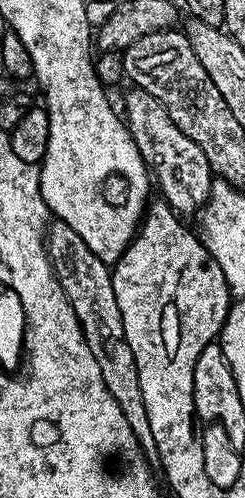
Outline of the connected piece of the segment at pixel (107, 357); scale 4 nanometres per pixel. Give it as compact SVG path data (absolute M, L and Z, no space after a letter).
M54 219L48 225L45 234L45 249L53 267L53 277L65 291L65 297L71 310L75 310L75 318L83 330L83 338L87 342L87 346L91 346L91 354L99 366L99 374L103 374L103 383L107 386L107 390L111 390L111 398L115 398L115 402L119 402L119 410L123 410L123 418L127 418L142 454L150 462L156 461L155 438L151 438L151 422L147 422L147 406L143 406L143 390L139 390L139 370L135 370L135 354L131 354L131 346L127 346L127 334L123 330L119 302L115 302L115 286L110 265L105 264L95 254L91 254L87 242L83 242L83 238L79 238L79 234L75 234L75 230L71 230L71 226L67 226L67 222L58 219Z

